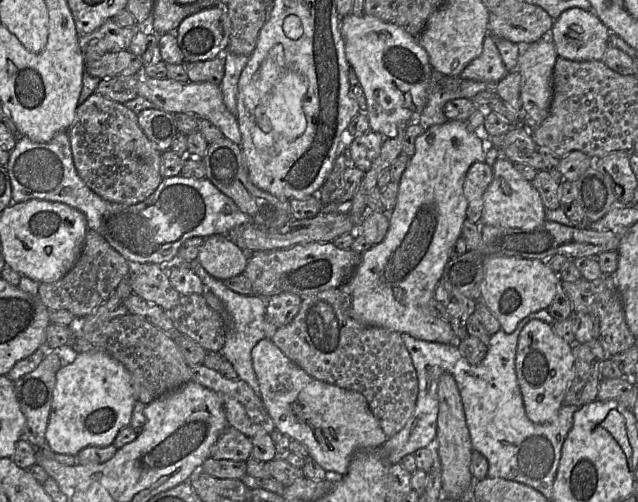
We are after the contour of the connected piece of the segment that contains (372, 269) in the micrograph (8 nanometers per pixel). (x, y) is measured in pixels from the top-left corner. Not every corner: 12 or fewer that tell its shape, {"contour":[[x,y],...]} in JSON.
{"contour":[[468,123],[415,141],[384,240],[345,283],[363,323],[458,347],[434,292],[461,237]]}

